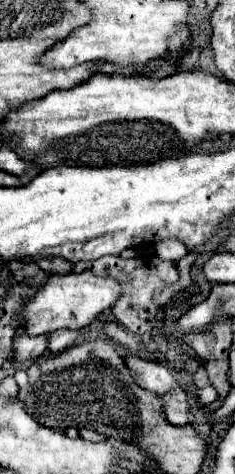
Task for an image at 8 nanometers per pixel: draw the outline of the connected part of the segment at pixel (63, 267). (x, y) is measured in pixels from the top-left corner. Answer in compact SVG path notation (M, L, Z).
M37 258L37 260L39 260L39 266L45 272L51 272L51 274L69 274L69 272L73 272L73 262L69 262L65 258Z

